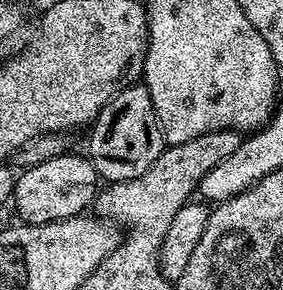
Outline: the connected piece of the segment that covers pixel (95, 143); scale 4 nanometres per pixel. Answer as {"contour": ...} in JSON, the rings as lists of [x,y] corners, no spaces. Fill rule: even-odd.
{"contour":[[[137,82],[122,89],[99,114],[91,125],[92,137],[88,140],[87,155],[101,181],[121,184],[149,172],[164,151],[164,131],[156,117],[150,90]]]}

